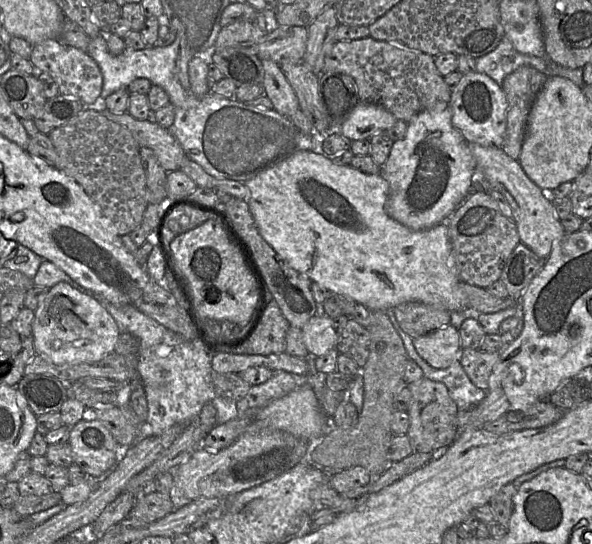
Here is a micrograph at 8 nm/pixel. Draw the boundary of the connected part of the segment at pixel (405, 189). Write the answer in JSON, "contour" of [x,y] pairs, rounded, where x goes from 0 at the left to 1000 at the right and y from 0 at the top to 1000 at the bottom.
{"contour":[[[757,193],[747,204],[716,202],[689,224],[681,256],[664,263],[657,289],[644,307],[644,322],[657,340],[657,360],[650,379],[654,395],[699,425],[730,419],[752,410],[769,384],[796,355],[797,324],[804,314],[804,294],[792,263],[764,230],[764,202]]]}

